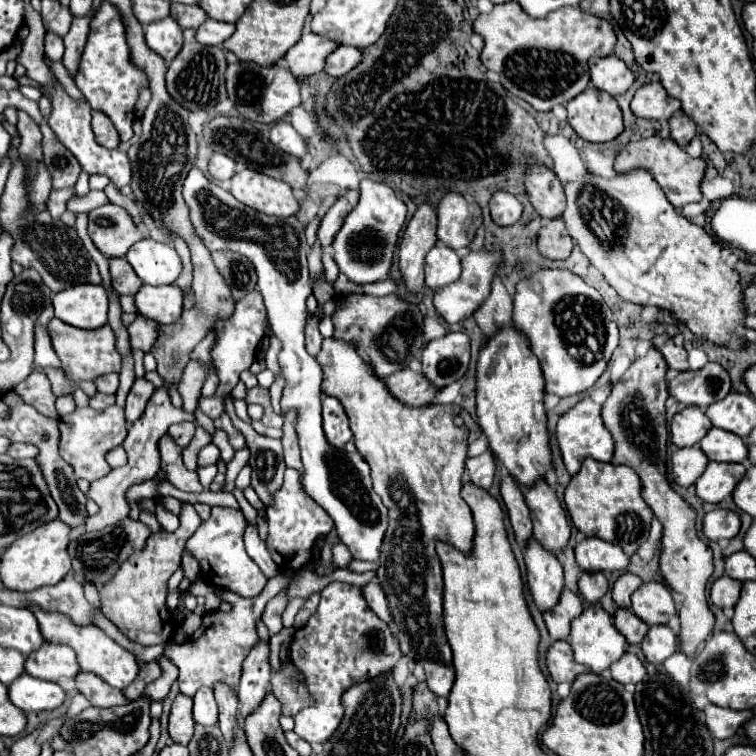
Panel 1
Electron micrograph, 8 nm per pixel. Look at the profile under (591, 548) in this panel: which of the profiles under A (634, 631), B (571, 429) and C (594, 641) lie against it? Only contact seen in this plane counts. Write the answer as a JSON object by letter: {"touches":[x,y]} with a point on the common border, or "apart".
{"A":"apart","B":"apart","C":"apart"}

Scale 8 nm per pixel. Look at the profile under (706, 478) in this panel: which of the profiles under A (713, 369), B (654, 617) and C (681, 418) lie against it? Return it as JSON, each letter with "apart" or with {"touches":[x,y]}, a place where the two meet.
{"A":"apart","B":"apart","C":"apart"}

